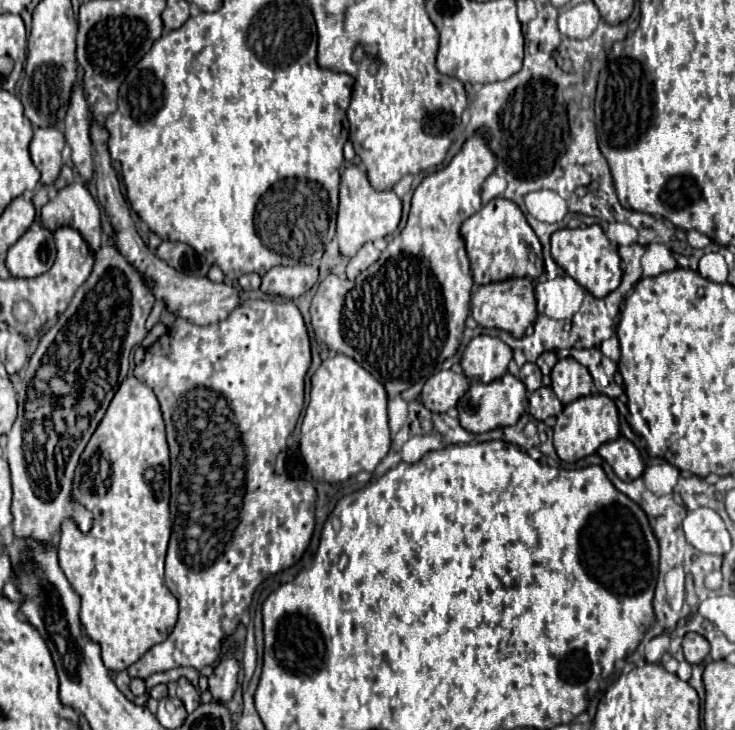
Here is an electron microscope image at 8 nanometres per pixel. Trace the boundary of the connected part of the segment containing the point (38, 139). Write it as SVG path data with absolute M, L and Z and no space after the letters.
M49 126L49 128L35 128L29 152L31 160L41 172L41 182L49 186L61 172L61 150L65 146L65 136Z

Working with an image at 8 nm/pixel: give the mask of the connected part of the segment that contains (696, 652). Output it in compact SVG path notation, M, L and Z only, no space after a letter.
M687 632L683 638L683 652L689 664L699 664L709 654L709 642L697 632Z

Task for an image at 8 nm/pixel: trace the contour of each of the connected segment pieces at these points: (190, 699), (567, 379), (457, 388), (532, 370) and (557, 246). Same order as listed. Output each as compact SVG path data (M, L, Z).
M181 678L181 680L179 680L177 696L183 700L187 712L193 712L193 710L199 706L199 692L197 692L197 688L195 688L187 678Z
M569 356L553 366L551 387L563 404L569 404L581 396L591 394L593 380L589 376L589 370Z
M441 370L433 374L421 392L421 402L431 412L447 412L467 392L469 380L465 374L453 370Z
M527 362L527 364L521 366L519 378L521 378L521 382L525 384L525 388L527 388L529 394L535 392L537 388L541 388L541 370L539 370L539 366L533 364L533 362Z
M597 224L587 228L563 228L553 232L551 256L575 282L579 282L595 298L605 298L621 282L621 258L617 246L607 240L605 232Z

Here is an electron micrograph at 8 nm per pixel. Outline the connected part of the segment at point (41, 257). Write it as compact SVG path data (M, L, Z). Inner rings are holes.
M33 224L7 252L7 270L15 278L35 278L45 274L55 262L53 234Z

